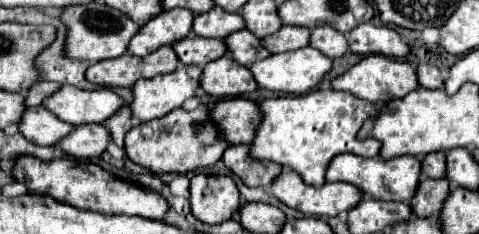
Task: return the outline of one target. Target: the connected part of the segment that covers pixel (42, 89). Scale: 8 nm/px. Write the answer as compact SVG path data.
M35 82L35 86L31 86L31 90L25 92L25 98L27 98L27 106L39 106L43 98L47 98L49 94L53 94L55 90L59 90L59 84L57 82Z

